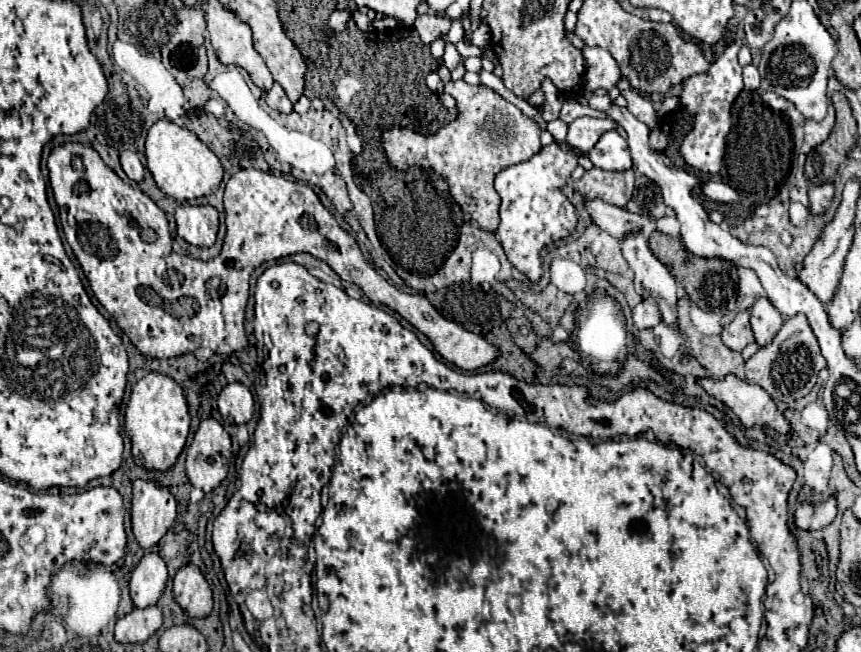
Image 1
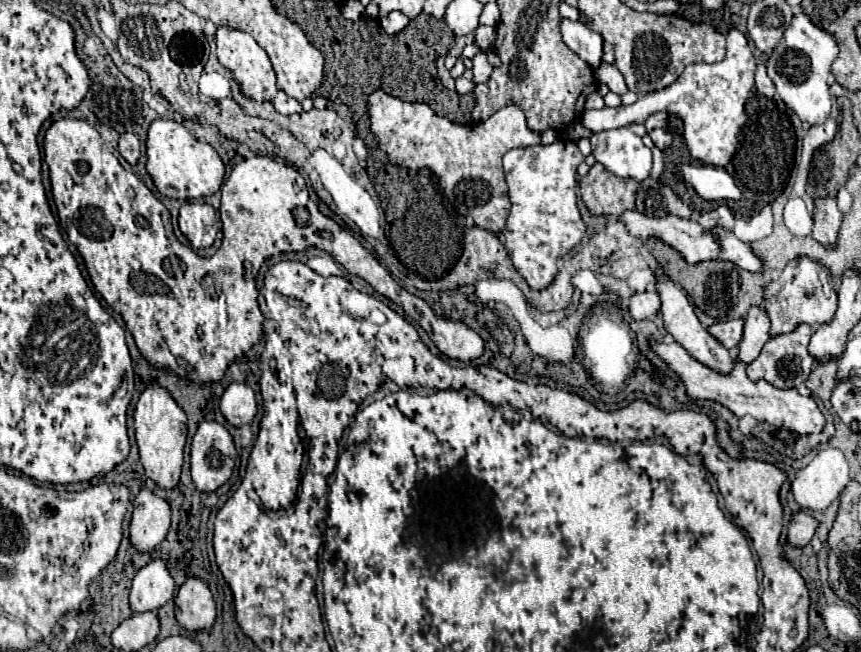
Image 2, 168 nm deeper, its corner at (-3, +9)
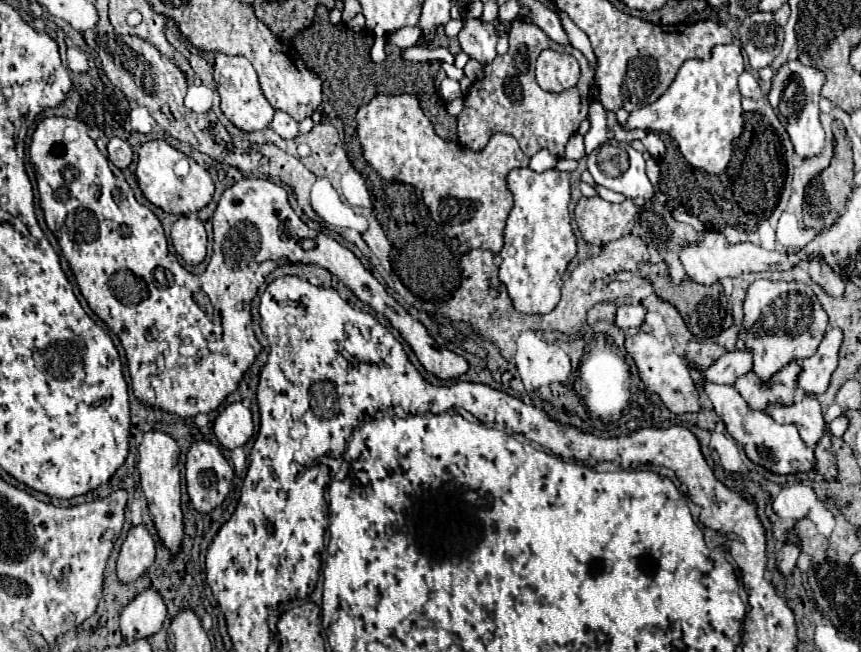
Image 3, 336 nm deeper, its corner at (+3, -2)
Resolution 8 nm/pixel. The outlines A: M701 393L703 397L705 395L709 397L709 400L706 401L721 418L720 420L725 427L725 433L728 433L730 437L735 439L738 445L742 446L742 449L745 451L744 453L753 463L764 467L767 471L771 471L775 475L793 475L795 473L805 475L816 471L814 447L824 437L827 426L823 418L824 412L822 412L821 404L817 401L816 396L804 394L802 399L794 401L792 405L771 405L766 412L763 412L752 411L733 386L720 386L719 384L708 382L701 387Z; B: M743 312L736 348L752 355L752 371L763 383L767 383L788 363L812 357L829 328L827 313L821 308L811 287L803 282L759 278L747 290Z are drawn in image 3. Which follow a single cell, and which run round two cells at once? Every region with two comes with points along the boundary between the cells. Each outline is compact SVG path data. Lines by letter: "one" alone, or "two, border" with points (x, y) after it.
A: two, border (766, 411), (779, 423), (791, 423), (798, 431), (800, 438), (813, 450)
B: one

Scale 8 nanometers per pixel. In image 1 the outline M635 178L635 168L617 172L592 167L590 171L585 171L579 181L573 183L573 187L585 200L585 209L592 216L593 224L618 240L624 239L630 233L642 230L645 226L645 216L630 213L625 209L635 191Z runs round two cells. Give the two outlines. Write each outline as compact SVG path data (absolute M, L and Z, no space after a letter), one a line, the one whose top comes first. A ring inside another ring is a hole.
M592 167L573 183L573 187L584 200L600 199L610 205L626 208L635 191L635 178L635 168L617 172Z
M600 199L585 200L585 209L592 216L593 224L618 240L645 226L645 216L630 213L625 208L610 205Z

